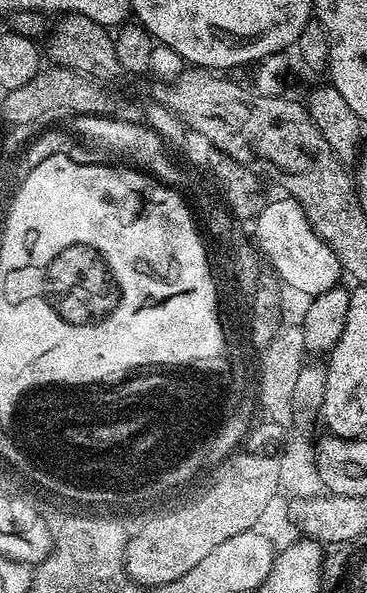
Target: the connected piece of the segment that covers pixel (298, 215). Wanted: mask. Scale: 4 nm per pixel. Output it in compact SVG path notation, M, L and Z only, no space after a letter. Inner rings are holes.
M295 199L289 205L275 204L269 207L259 225L259 237L267 255L272 259L270 270L274 272L284 288L292 292L314 297L329 289L340 286L341 268L337 253L325 245L325 241L315 232L313 225L305 217L301 205Z

